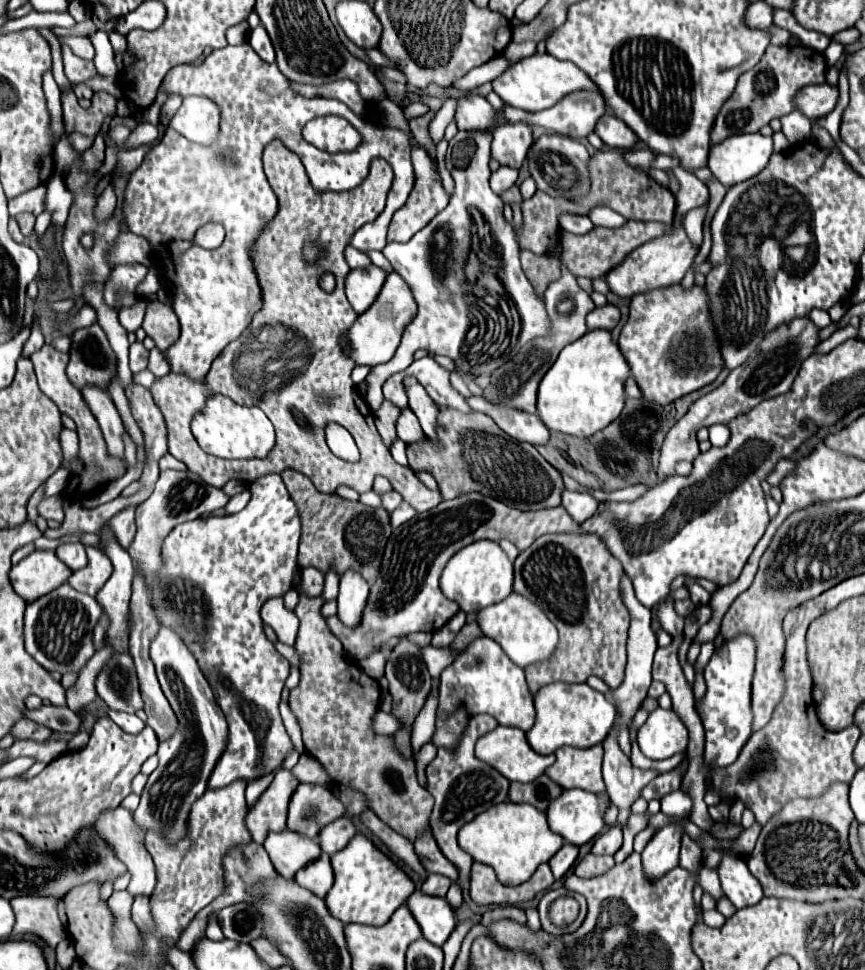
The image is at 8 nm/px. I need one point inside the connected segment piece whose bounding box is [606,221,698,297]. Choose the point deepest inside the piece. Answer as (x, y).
(661, 262)

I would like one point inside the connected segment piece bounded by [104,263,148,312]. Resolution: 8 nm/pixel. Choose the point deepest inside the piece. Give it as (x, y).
(126, 277)

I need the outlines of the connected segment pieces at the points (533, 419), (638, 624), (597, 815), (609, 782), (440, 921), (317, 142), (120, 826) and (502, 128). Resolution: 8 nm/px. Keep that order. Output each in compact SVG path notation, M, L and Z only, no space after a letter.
M466 397L466 403L474 407L474 411L490 415L498 423L498 427L516 441L526 441L538 447L546 445L546 441L550 439L550 431L542 427L542 421L536 415L526 415L524 411L514 411L512 407L494 407L482 397Z
M624 575L622 581L620 581L620 595L622 595L622 601L630 613L630 629L628 629L628 643L626 643L626 651L628 651L628 663L626 663L626 675L624 675L624 681L618 689L614 689L614 705L616 705L616 711L620 715L620 725L622 727L628 727L630 725L630 719L636 715L636 711L640 709L642 701L646 699L648 695L648 687L652 683L652 677L650 677L650 671L652 671L652 657L654 657L654 651L656 651L656 635L652 631L652 611L648 607L644 607L642 603L638 603L636 595L634 595L634 589L632 589L632 581Z
M578 789L562 791L562 795L546 809L548 825L562 835L566 843L580 847L604 831L606 825L602 815L608 803L610 801L604 793L594 795Z
M612 729L610 735L602 741L604 747L602 775L606 783L606 795L618 807L618 825L626 827L626 821L632 813L630 811L632 803L640 797L640 791L654 777L658 777L658 771L632 767L630 759L620 751L616 737L618 737L616 729Z
M414 891L410 895L410 901L406 901L406 907L410 903L410 913L418 921L424 937L442 947L444 941L450 937L450 933L456 927L456 915L446 899L426 895L422 891Z
M324 115L304 127L304 139L328 153L352 151L362 142L362 136L344 117Z
M121 805L114 807L112 811L106 809L100 815L100 821L96 821L96 829L98 833L110 843L110 847L114 847L114 853L118 855L118 859L122 859L122 863L128 867L130 873L130 883L126 887L126 891L130 895L152 895L154 885L156 885L156 871L154 871L154 861L150 859L150 853L144 847L144 831L138 831L138 827L134 827L134 821L130 819L130 811L126 811Z
M504 123L494 129L492 151L494 159L506 167L520 167L526 159L526 151L532 143L532 127L530 123Z

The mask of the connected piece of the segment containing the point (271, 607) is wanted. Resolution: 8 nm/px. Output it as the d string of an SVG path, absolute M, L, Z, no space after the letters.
M270 599L262 607L262 619L266 625L274 629L278 635L278 641L293 646L299 629L299 619L294 611L286 611L282 605L282 599Z

